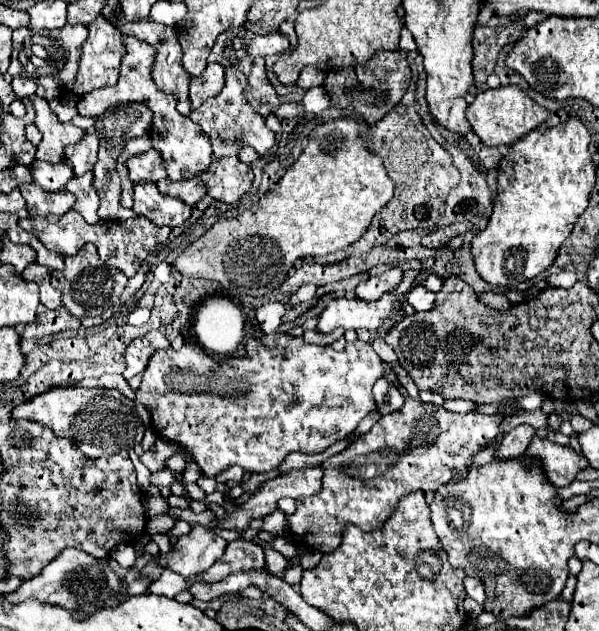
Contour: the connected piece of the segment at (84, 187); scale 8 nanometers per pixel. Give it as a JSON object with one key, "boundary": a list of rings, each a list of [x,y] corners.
{"boundary":[[[86,173],[80,177],[74,177],[66,183],[66,189],[76,197],[74,203],[74,211],[78,211],[88,223],[98,223],[98,205],[100,205],[100,197],[92,185],[94,181],[94,173]]]}

